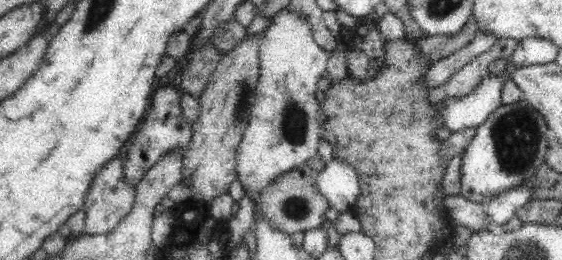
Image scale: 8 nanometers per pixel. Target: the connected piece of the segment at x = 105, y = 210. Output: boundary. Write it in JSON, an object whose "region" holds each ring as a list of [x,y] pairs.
{"region":[[[114,158],[106,163],[106,167],[102,169],[94,179],[89,187],[89,192],[85,197],[85,204],[83,210],[86,214],[84,224],[86,225],[83,233],[90,235],[106,235],[120,223],[128,212],[132,209],[134,203],[134,191],[132,186],[126,184],[126,178],[123,173],[123,163]]]}

